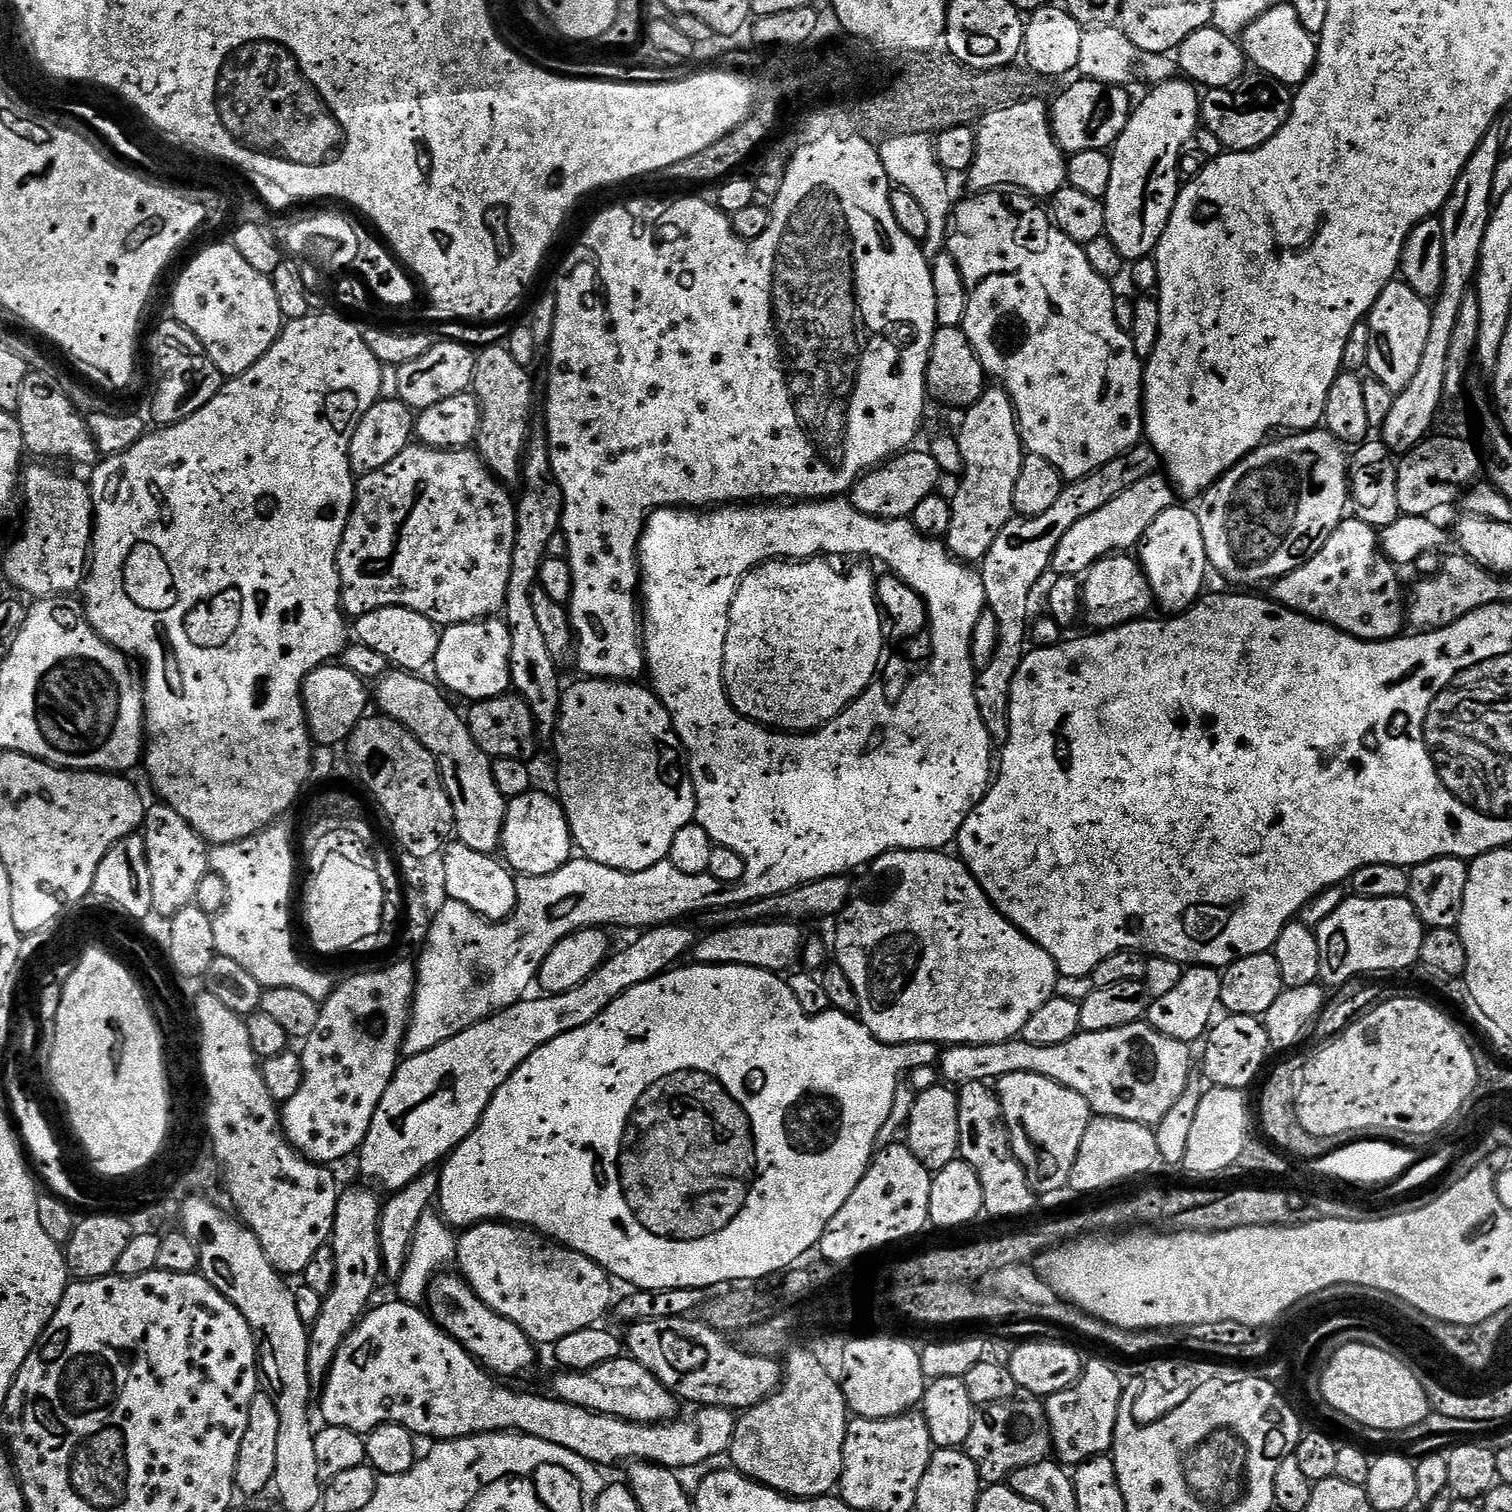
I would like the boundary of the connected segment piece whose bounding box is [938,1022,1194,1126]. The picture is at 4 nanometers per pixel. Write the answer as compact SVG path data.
M1147 1022L1118 1026L1118 1030L1102 1030L1101 1032L1079 1032L1074 1038L1058 1046L1034 1046L1034 1042L1026 1042L1022 1038L994 1042L993 1044L953 1044L945 1047L938 1056L939 1075L949 1085L959 1086L970 1082L999 1082L1006 1074L1042 1074L1042 1078L1050 1078L1086 1098L1096 1116L1122 1118L1130 1122L1138 1122L1155 1126L1166 1118L1166 1114L1182 1098L1188 1080L1194 1075L1192 1068L1192 1051L1189 1045L1178 1042L1174 1038L1166 1038L1158 1030L1154 1030Z

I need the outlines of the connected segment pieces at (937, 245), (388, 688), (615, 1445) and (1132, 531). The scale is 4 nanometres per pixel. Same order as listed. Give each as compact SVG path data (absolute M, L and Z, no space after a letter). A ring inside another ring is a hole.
M929 133L906 134L899 138L888 139L878 147L889 183L913 195L921 205L922 211L925 212L929 227L926 230L926 238L920 245L923 257L928 263L932 263L945 253L951 212L954 207L954 199L952 200L950 196L948 186L949 177L937 162L933 137Z
M403 670L389 671L375 685L375 703L376 700L380 703L379 711L388 719L397 720L414 733L435 758L454 810L455 839L470 846L470 850L495 853L500 848L500 835L508 805L498 786L494 786L492 760L480 749L478 742L474 742L465 717L452 709L453 701L431 679L428 681L424 678L423 675Z
M377 1303L365 1312L356 1329L342 1342L322 1385L324 1397L320 1400L320 1412L324 1415L325 1425L342 1426L346 1430L367 1434L380 1424L402 1424L412 1431L413 1436L433 1436L431 1439L436 1442L461 1440L464 1436L482 1436L486 1432L515 1432L554 1442L554 1446L562 1446L597 1466L647 1462L673 1470L685 1470L695 1464L704 1464L722 1452L727 1453L732 1445L736 1418L727 1408L700 1406L693 1411L696 1413L692 1420L673 1418L662 1424L633 1424L630 1420L620 1420L616 1416L567 1404L551 1394L539 1396L536 1392L515 1392L512 1388L503 1388L495 1384L500 1382L486 1374L476 1357L448 1335L423 1307L395 1303Z
M1153 474L1142 478L1142 482L1130 486L1114 502L1106 502L1102 510L1094 510L1094 514L1086 514L1070 530L1066 530L1066 535L1062 537L1062 542L1058 542L1058 550L1054 550L1050 568L1057 577L1075 576L1083 577L1099 560L1113 554L1124 554L1135 549L1146 530L1166 510L1170 510L1178 500L1177 493L1170 487L1169 481L1163 475Z

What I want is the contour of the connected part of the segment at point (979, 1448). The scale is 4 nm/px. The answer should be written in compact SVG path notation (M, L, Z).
M1013 1398L983 1405L974 1414L970 1438L966 1438L963 1451L968 1453L970 1462L974 1462L985 1485L1005 1483L1018 1470L1049 1459L1053 1455L1052 1433L1048 1430L1044 1400Z

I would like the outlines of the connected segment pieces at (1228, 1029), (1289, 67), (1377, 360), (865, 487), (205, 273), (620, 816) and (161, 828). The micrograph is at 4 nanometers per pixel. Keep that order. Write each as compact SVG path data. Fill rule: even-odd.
M1231 1014L1217 1019L1209 1027L1204 1047L1204 1069L1202 1075L1209 1085L1217 1088L1238 1088L1248 1090L1256 1080L1264 1059L1270 1055L1268 1035L1264 1022L1258 1016L1234 1016ZM1220 1020L1220 1021L1219 1021Z
M1278 2L1270 10L1266 10L1242 33L1242 47L1245 57L1257 68L1257 73L1267 79L1277 80L1289 86L1299 86L1312 72L1316 65L1318 40L1313 33L1298 22L1298 14L1294 14L1294 6L1286 2Z
M1403 282L1388 284L1368 312L1366 323L1370 330L1370 358L1367 371L1394 394L1410 386L1410 378L1418 374L1422 354L1426 351L1426 338L1430 334L1431 317L1432 304L1414 294L1414 290Z
M905 450L883 464L864 473L852 486L850 503L862 514L873 516L876 520L902 520L911 517L922 498L933 495L942 481L938 462L934 462L931 451L916 452Z
M231 242L202 249L181 270L172 288L171 315L202 342L210 362L218 366L224 378L250 370L274 346L286 323L282 310L278 310L278 294L274 294L271 276L258 274Z
M580 678L577 684L563 689L560 697L560 718L558 721L558 739L555 741L556 752L560 755L560 792L558 799L564 808L568 825L572 831L572 842L582 851L583 859L602 862L602 866L610 866L623 872L641 872L650 870L650 866L658 866L658 862L668 859L670 846L674 846L674 838L682 826L693 823L696 818L696 795L692 778L686 767L684 749L680 747L680 739L672 725L670 714L662 706L662 702L651 687L639 688L636 682L617 682L615 680L597 680Z
M149 803L144 813L142 835L146 842L146 860L150 862L150 882L154 893L152 911L158 917L171 918L178 910L189 907L196 896L196 891L210 876L208 867L209 845L202 839L169 804Z

